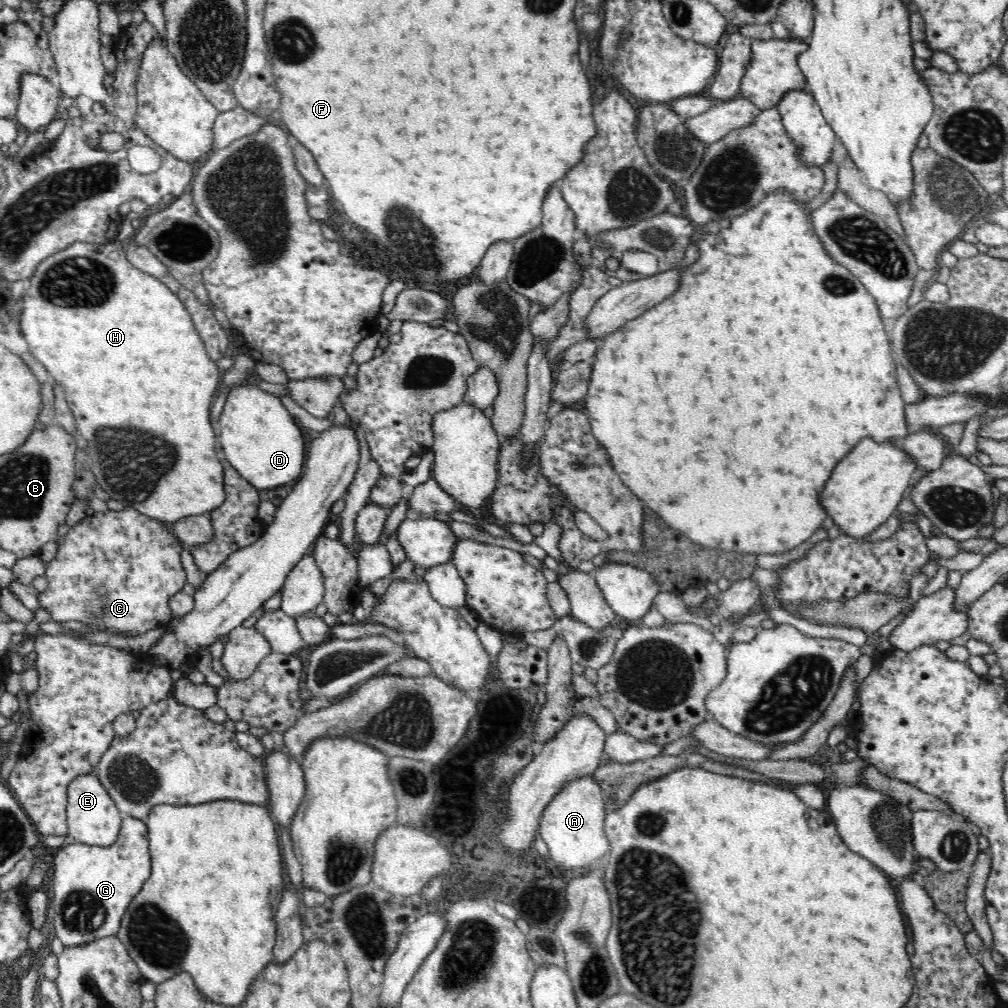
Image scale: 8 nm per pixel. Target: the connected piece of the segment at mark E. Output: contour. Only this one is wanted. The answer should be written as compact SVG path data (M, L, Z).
M96 772L78 773L67 784L65 798L68 836L74 841L86 845L110 846L116 840L123 813L99 781Z

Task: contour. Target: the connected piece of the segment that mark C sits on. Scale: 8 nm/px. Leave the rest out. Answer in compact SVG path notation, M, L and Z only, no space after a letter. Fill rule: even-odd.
M134 508L87 513L60 538L56 556L46 564L48 590L42 592L38 600L58 623L76 620L92 627L105 626L115 632L125 632L128 636L144 634L176 615L171 612L168 600L178 594L187 581L180 561L182 550L184 543L168 526Z

